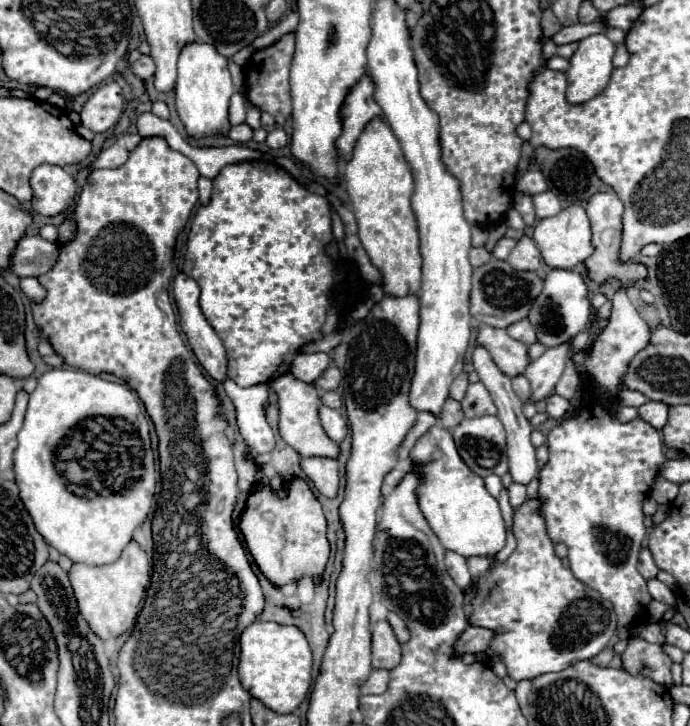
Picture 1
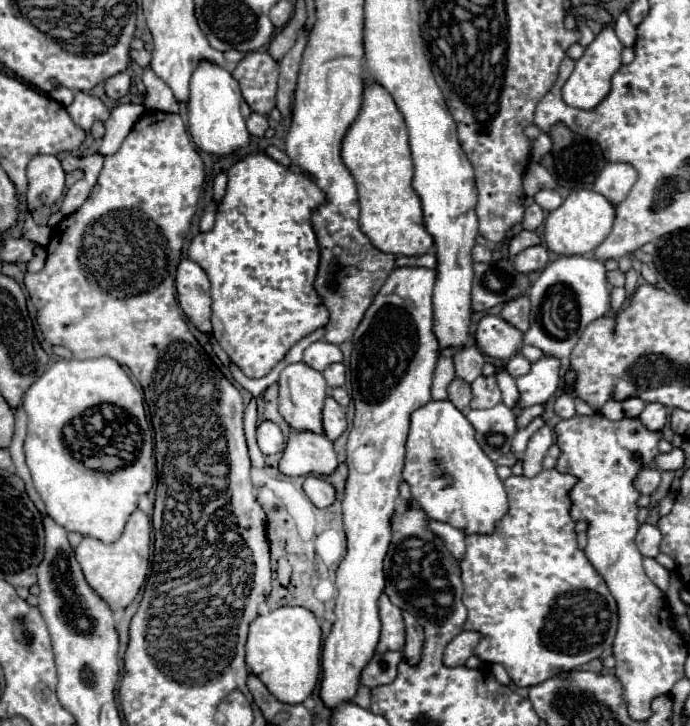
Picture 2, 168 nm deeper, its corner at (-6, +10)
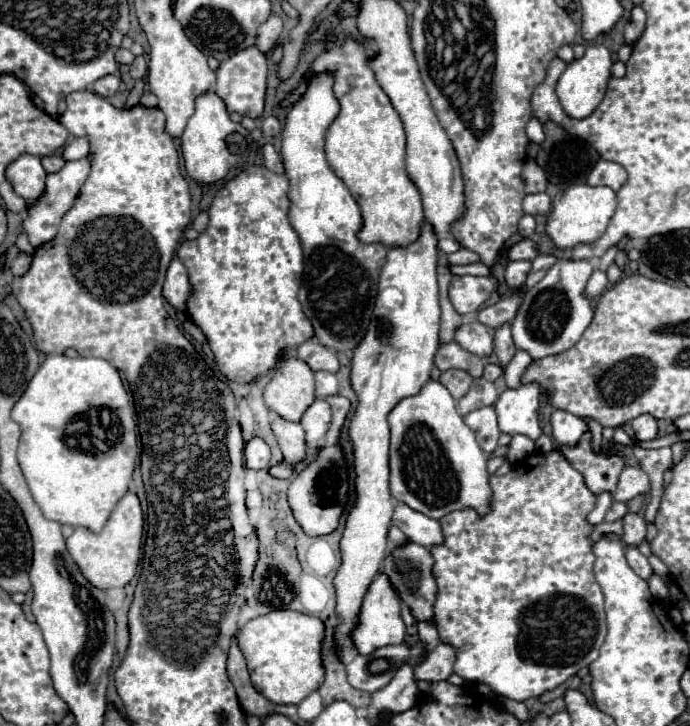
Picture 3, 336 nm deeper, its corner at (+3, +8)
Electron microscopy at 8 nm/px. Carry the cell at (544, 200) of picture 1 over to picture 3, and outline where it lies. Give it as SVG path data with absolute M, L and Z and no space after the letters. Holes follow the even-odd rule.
M533 193L525 195L523 211L529 215L547 215L551 209L551 199L547 193Z

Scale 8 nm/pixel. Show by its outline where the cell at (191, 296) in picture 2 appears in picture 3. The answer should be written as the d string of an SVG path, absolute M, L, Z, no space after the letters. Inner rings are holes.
M175 257L167 269L163 297L171 303L175 311L185 311L189 295L193 295L193 287L189 287L189 275L185 271L185 265Z

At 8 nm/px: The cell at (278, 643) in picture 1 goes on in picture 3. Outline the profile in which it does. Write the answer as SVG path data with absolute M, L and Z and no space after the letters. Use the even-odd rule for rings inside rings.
M279 609L255 617L239 629L237 643L247 661L247 669L255 689L277 705L297 705L323 683L321 639L323 621L317 617Z

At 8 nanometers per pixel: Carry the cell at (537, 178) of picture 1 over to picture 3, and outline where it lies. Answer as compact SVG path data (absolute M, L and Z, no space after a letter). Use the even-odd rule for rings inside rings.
M529 159L525 163L521 177L525 183L525 193L539 193L539 191L545 191L545 187L547 187L547 177L533 159Z

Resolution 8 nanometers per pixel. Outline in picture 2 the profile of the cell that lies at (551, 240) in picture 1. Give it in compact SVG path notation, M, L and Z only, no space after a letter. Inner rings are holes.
M578 189L572 191L564 203L548 213L544 227L546 227L546 247L558 255L584 255L594 251L610 233L614 223L614 205L600 193L592 189Z

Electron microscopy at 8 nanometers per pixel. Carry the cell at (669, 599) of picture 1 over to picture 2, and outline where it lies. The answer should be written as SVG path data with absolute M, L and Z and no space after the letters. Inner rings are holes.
M644 557L644 571L646 571L646 575L654 581L654 585L658 585L662 591L668 589L668 583L670 583L668 569L664 569L656 559Z

